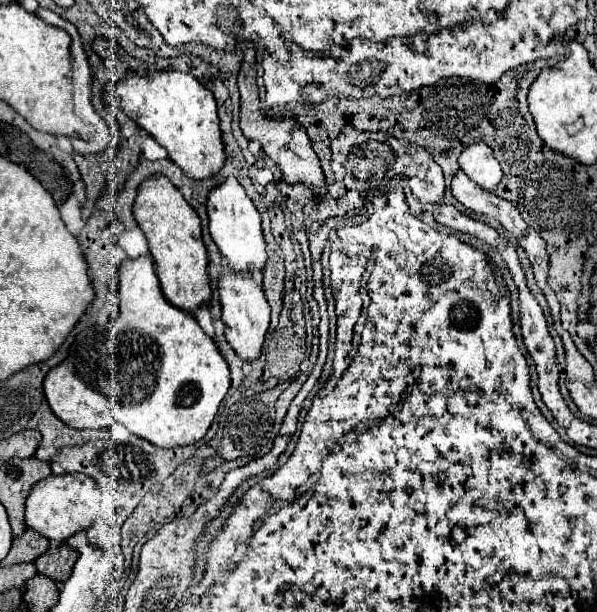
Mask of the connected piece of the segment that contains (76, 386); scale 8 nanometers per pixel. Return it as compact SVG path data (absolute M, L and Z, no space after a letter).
M136 257L136 259L124 259L120 263L120 313L106 325L106 327L100 327L100 325L92 325L92 327L86 327L84 331L78 333L76 341L72 343L68 355L60 365L56 365L54 369L48 371L46 379L44 379L44 393L46 393L46 399L48 399L48 405L50 409L72 429L102 429L102 427L110 427L112 423L122 423L130 433L158 445L158 447L176 447L176 445L190 445L190 443L196 443L200 441L208 427L212 425L212 419L218 411L218 405L220 401L224 399L224 395L228 393L228 387L230 387L230 371L228 371L228 365L224 361L224 357L220 355L216 343L212 337L208 337L202 327L198 325L196 317L184 309L178 309L174 307L166 297L164 293L160 291L160 283L158 283L158 277L154 273L154 263L150 257Z

